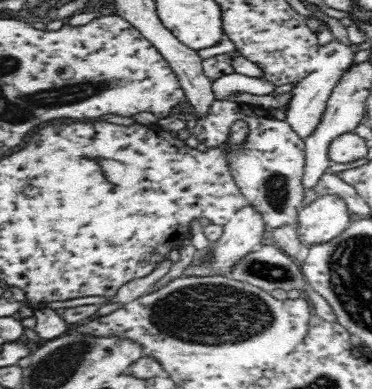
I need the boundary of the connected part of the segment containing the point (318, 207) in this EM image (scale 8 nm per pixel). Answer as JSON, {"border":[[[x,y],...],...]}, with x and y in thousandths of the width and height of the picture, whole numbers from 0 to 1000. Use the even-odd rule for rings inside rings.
{"border":[[[903,501],[855,504],[798,553],[801,612],[812,630],[863,627],[914,604],[941,573],[930,519]]]}

